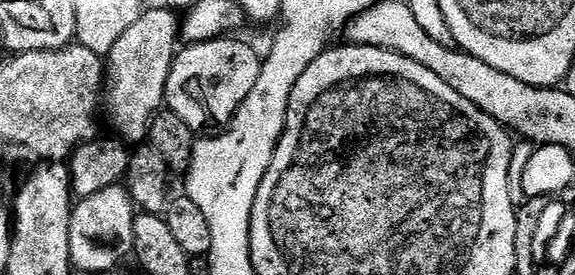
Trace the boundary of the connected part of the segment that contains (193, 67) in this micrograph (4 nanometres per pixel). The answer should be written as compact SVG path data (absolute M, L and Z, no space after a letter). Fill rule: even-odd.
M237 38L208 40L202 44L182 47L173 59L170 76L167 78L164 103L191 129L200 130L212 120L222 116L225 122L232 120L237 107L259 82L262 57L249 44ZM222 104L222 108L219 105Z

